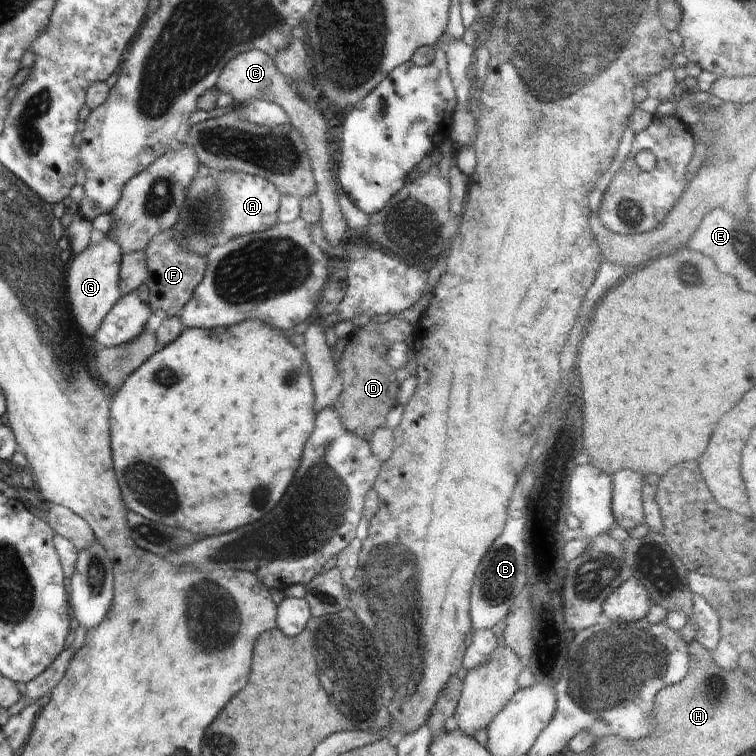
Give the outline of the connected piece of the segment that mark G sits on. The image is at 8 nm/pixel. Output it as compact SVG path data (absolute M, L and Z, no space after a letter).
M96 234L95 239L80 254L72 257L68 263L67 295L71 312L79 324L81 336L93 340L96 331L108 311L120 300L119 268L122 256L121 248L105 234Z

